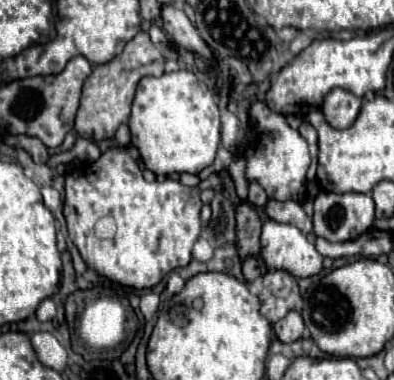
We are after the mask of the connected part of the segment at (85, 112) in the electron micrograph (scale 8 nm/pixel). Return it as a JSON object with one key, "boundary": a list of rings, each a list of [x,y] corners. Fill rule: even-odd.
{"boundary":[[[143,30],[137,32],[137,36],[129,44],[125,44],[125,48],[119,56],[115,56],[113,60],[109,60],[105,64],[95,66],[93,72],[89,74],[89,78],[85,80],[81,106],[79,106],[79,112],[75,118],[77,134],[83,138],[93,138],[97,142],[111,138],[115,134],[115,130],[119,128],[119,124],[129,120],[137,82],[143,76],[161,76],[163,66],[165,66],[165,58],[163,58],[159,46],[155,46],[149,40],[147,32],[143,32]],[[89,102],[91,102],[91,108],[89,108]]]}

